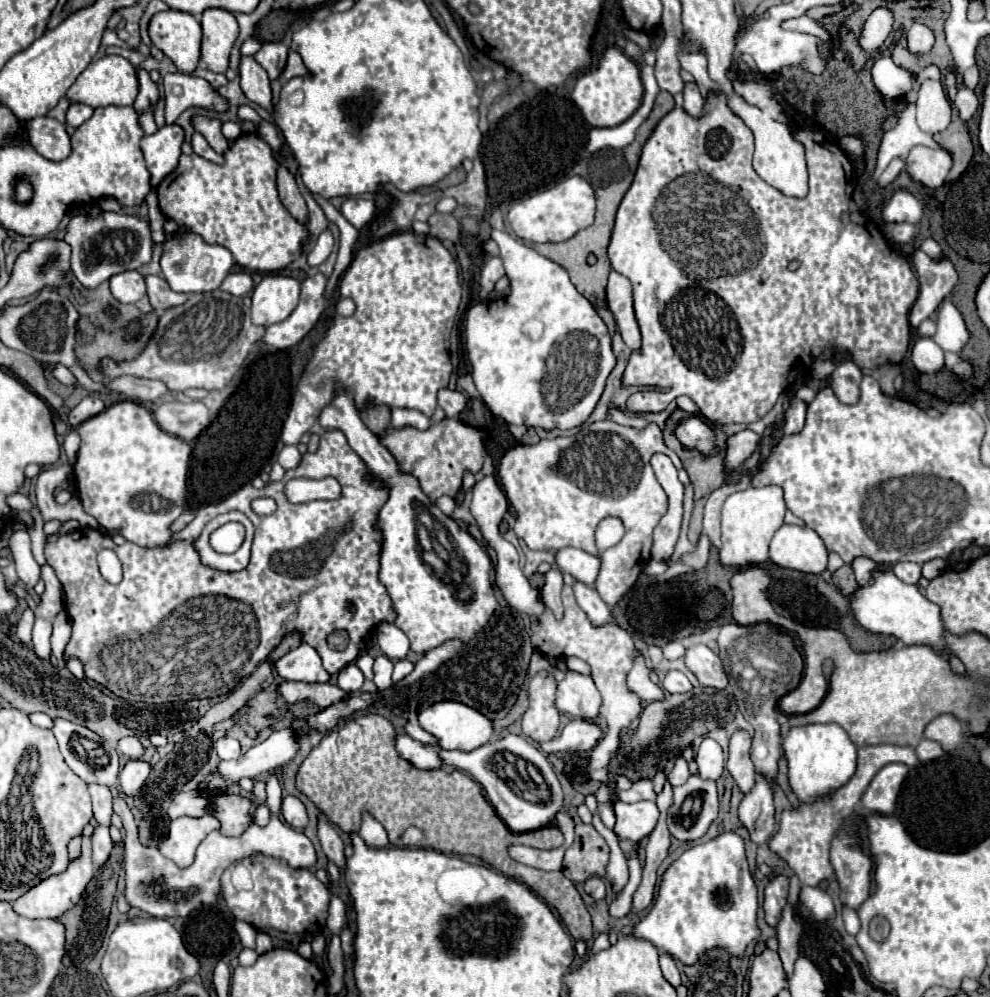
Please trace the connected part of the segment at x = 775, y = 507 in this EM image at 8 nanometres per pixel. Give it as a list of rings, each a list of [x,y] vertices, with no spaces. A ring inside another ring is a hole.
[[[749,486],[743,492],[731,494],[723,504],[721,514],[721,540],[723,548],[719,550],[719,558],[727,566],[749,566],[763,564],[769,560],[769,542],[777,528],[783,524],[785,516],[785,500],[783,490],[779,486]]]

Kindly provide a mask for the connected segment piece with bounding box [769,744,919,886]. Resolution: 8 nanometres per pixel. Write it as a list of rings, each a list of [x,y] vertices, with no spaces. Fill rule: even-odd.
[[[877,744],[877,746],[863,746],[859,748],[859,758],[857,758],[857,770],[853,778],[841,786],[839,790],[817,798],[813,804],[799,804],[799,808],[783,810],[781,812],[781,824],[779,832],[773,834],[769,840],[769,848],[773,854],[777,854],[781,860],[787,862],[787,866],[797,874],[797,878],[805,886],[819,886],[823,880],[829,880],[833,876],[833,866],[829,862],[829,846],[833,836],[837,834],[837,828],[841,822],[849,816],[853,816],[855,808],[859,806],[859,800],[873,780],[873,776],[891,762],[901,762],[907,766],[915,766],[919,760],[909,746],[893,746],[893,744]]]

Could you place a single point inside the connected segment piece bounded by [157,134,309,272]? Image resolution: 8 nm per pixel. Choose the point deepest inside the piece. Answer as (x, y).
(235, 204)

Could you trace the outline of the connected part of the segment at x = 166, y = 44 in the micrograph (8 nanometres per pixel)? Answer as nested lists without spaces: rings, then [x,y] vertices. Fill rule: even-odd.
[[[179,10],[155,14],[149,24],[149,36],[173,60],[177,72],[195,72],[201,56],[201,24],[191,14]]]

